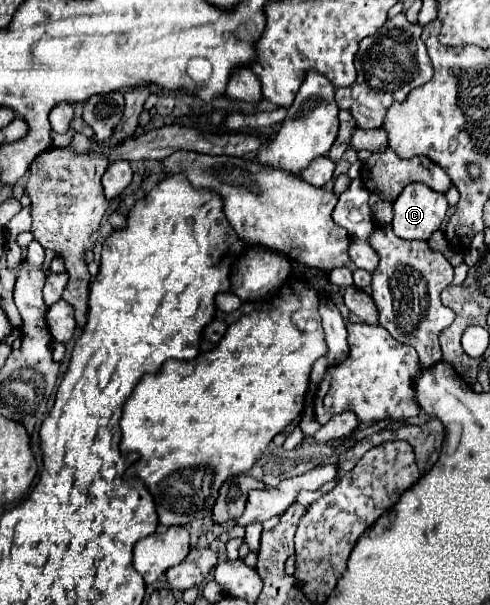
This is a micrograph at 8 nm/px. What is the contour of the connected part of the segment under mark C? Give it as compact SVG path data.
M409 183L393 203L393 231L403 239L429 239L441 227L447 199L423 183Z

